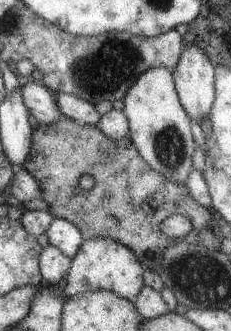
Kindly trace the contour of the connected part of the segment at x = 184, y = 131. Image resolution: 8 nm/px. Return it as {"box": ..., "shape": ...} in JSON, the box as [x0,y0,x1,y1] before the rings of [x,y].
{"box":[122,67,193,183],"shape":[[[164,67],[149,68],[135,78],[122,97],[122,112],[128,121],[127,136],[147,165],[168,180],[185,183],[192,170],[193,141],[189,133],[189,119],[185,115],[186,110],[177,101],[173,80],[174,77]]]}

